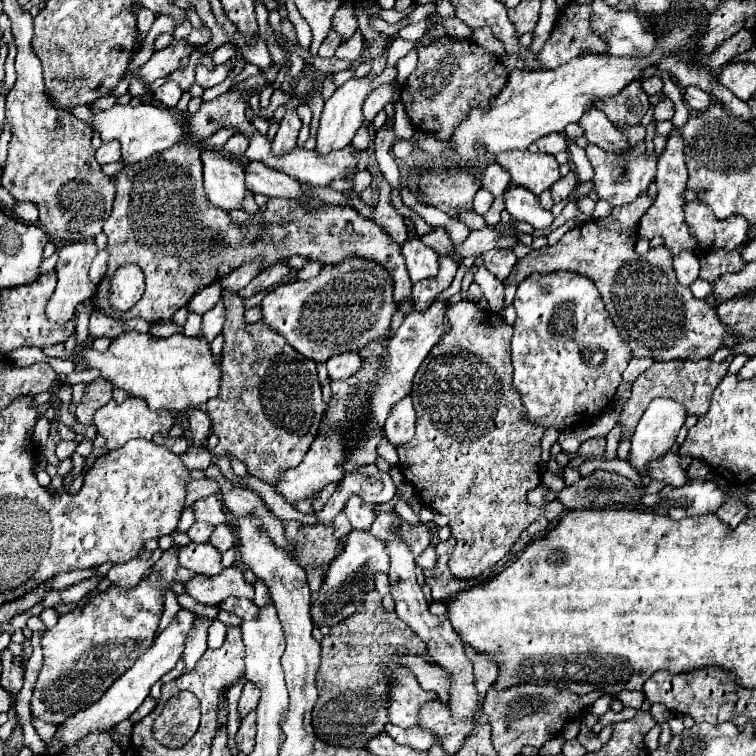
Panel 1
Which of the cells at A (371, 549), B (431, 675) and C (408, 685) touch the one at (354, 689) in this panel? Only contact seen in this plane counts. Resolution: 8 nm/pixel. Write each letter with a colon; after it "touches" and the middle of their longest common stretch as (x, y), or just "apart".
A: touches (355, 610)
B: touches (407, 654)
C: touches (388, 696)

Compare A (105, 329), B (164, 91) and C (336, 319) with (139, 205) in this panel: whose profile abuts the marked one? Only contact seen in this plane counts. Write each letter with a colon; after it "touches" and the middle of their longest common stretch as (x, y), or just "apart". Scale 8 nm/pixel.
A: touches (107, 315)
B: apart
C: touches (373, 261)

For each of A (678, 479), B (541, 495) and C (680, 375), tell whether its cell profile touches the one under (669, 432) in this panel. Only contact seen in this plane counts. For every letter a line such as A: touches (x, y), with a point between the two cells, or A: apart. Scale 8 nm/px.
A: touches (655, 459)
B: apart
C: touches (654, 399)

